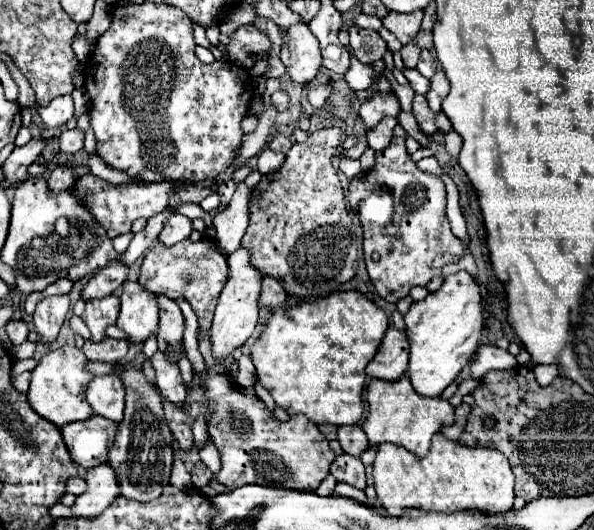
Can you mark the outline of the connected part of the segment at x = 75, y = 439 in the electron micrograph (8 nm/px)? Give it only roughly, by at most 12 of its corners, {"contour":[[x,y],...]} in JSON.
{"contour":[[93,415],[61,427],[71,459],[103,463],[119,423]]}

